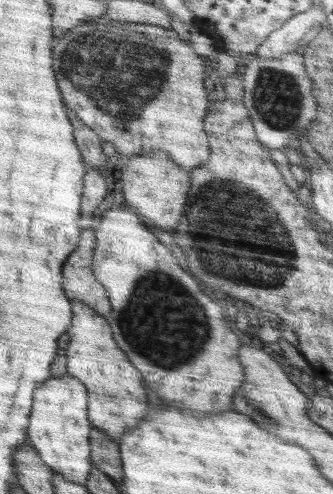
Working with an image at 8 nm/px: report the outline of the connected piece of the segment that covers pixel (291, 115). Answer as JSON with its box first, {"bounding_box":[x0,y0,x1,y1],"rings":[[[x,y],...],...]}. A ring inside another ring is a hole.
{"bounding_box":[242,49,317,149],"rings":[[[302,49],[279,58],[253,57],[246,65],[242,101],[251,117],[258,141],[269,149],[289,146],[289,137],[300,134],[317,114],[316,100],[312,97],[312,80],[305,72]]]}

